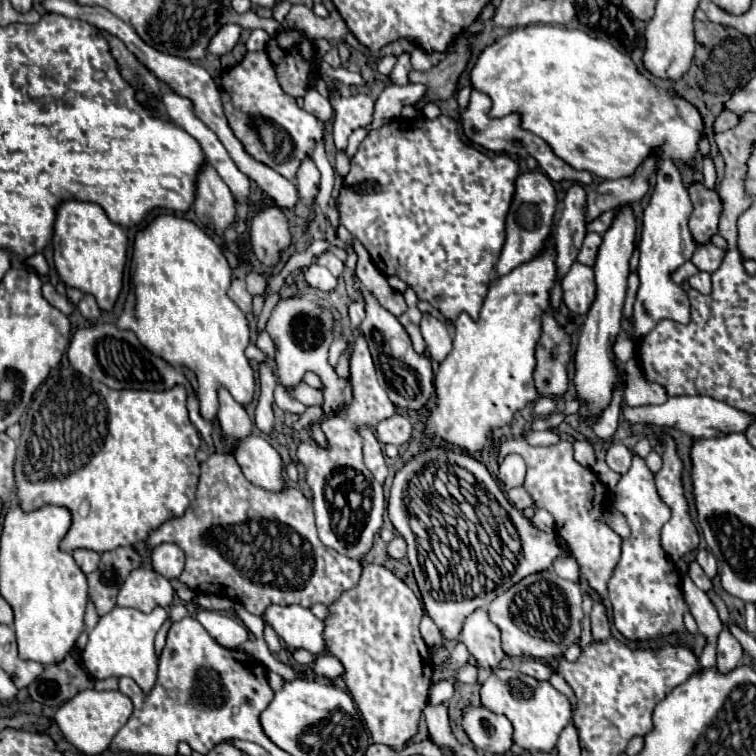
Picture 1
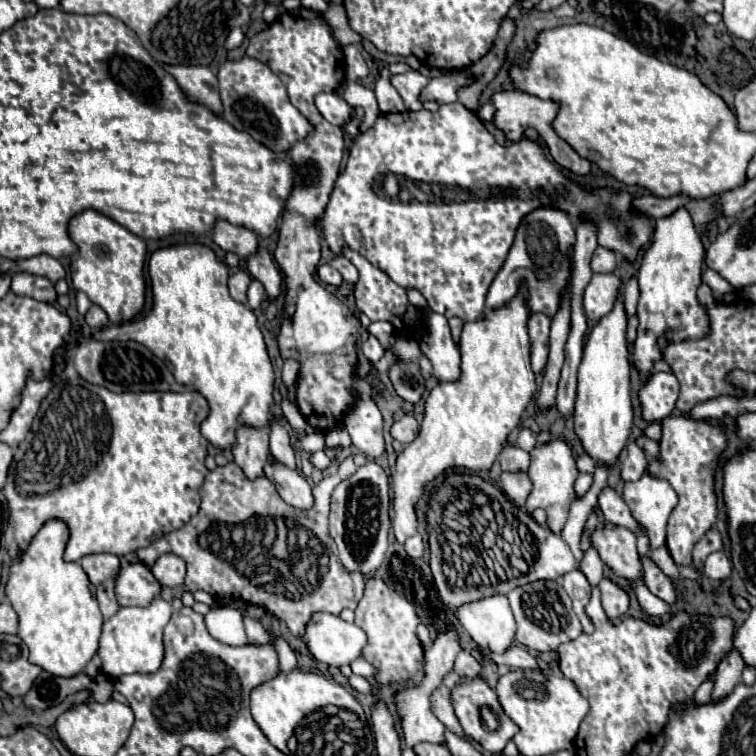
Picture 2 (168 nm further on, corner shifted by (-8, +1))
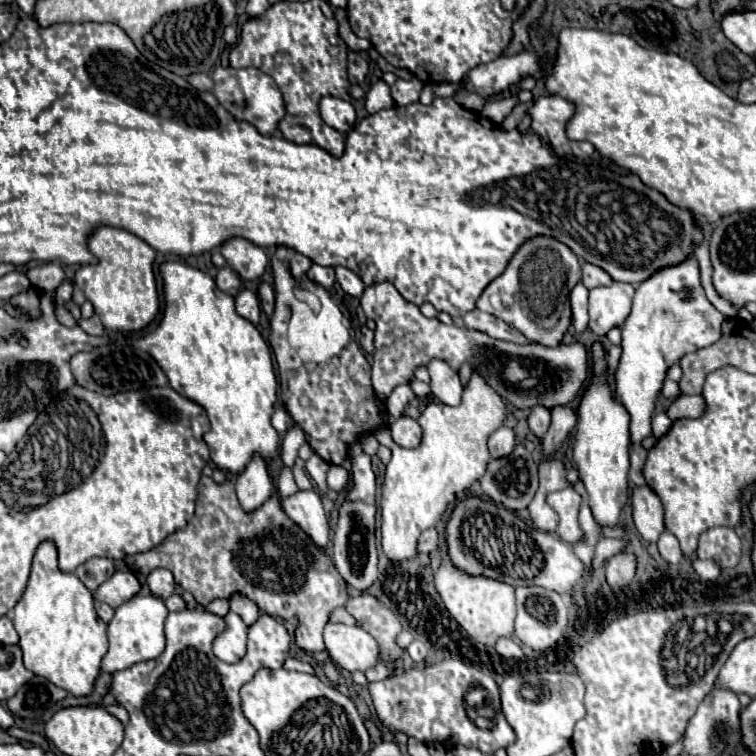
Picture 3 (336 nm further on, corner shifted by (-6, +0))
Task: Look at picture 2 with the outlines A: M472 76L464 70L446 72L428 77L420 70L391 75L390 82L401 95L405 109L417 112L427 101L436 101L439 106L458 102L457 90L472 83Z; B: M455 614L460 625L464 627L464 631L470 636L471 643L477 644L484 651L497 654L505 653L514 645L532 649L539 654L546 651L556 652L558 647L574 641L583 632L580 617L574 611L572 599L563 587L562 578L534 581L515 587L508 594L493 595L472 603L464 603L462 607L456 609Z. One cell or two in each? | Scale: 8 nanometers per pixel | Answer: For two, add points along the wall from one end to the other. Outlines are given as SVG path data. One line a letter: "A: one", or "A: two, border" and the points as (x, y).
A: two, border (430, 77), (418, 95), (422, 104)
B: two, border (506, 594), (505, 596), (515, 621), (515, 644)

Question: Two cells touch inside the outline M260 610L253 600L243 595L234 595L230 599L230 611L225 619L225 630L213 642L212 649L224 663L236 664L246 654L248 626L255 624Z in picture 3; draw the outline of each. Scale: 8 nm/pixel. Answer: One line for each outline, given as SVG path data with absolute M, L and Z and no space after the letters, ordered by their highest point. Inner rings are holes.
M234 595L230 599L230 612L235 612L243 620L244 624L252 626L259 618L260 610L253 600L243 595Z
M228 612L225 619L225 630L213 642L212 649L224 663L236 664L246 654L246 642L248 627L238 614Z

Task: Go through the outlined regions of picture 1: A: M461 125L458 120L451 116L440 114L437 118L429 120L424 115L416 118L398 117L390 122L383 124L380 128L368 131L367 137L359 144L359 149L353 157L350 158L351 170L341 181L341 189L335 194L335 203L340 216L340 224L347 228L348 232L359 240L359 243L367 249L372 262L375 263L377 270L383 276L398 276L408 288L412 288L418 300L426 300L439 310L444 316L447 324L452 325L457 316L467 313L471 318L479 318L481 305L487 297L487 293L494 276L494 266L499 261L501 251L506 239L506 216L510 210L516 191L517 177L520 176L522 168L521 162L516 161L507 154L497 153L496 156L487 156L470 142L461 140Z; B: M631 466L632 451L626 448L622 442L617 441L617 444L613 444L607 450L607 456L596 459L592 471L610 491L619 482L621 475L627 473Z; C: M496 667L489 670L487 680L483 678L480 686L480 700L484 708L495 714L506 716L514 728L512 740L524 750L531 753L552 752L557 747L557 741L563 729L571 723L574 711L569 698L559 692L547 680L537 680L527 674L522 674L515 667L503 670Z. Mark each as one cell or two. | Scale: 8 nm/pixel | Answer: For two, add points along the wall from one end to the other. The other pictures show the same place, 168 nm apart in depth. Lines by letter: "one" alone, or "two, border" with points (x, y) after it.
A: one
B: two, border (603, 457), (603, 460), (620, 475)
C: one

